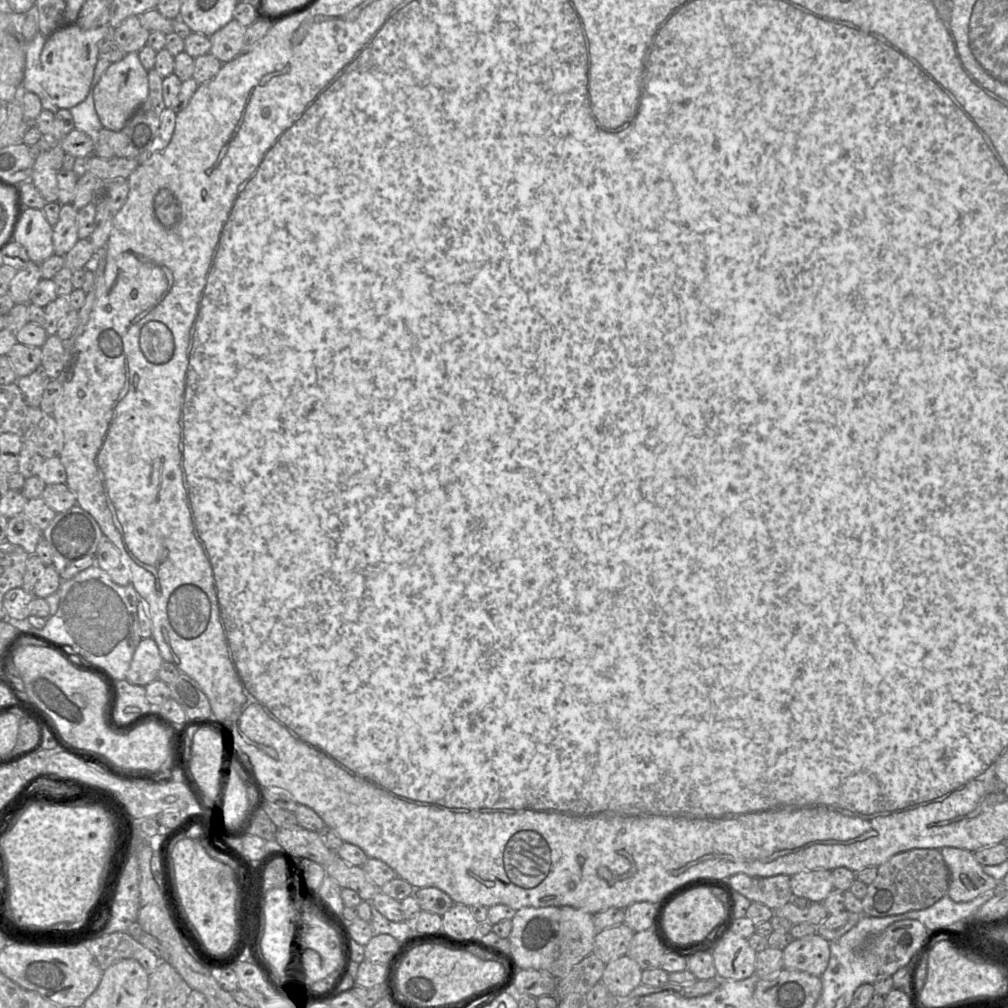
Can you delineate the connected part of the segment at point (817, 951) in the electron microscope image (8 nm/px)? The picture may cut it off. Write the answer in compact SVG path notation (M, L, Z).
M816 934L794 939L783 950L784 968L821 977L830 959L830 942Z

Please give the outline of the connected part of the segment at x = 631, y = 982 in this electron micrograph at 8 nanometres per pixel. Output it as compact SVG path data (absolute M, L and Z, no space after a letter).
M628 955L605 966L602 983L612 996L626 996L641 985L642 969Z

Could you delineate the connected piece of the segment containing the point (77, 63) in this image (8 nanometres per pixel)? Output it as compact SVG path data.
M72 24L46 38L39 59L38 83L44 90L44 97L59 110L70 110L87 97L99 57L98 42L106 34L107 25L83 29Z

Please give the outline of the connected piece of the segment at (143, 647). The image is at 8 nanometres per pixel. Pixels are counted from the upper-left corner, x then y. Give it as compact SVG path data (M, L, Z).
M152 637L142 639L133 655L126 681L132 685L147 686L158 679L163 661L156 641Z

